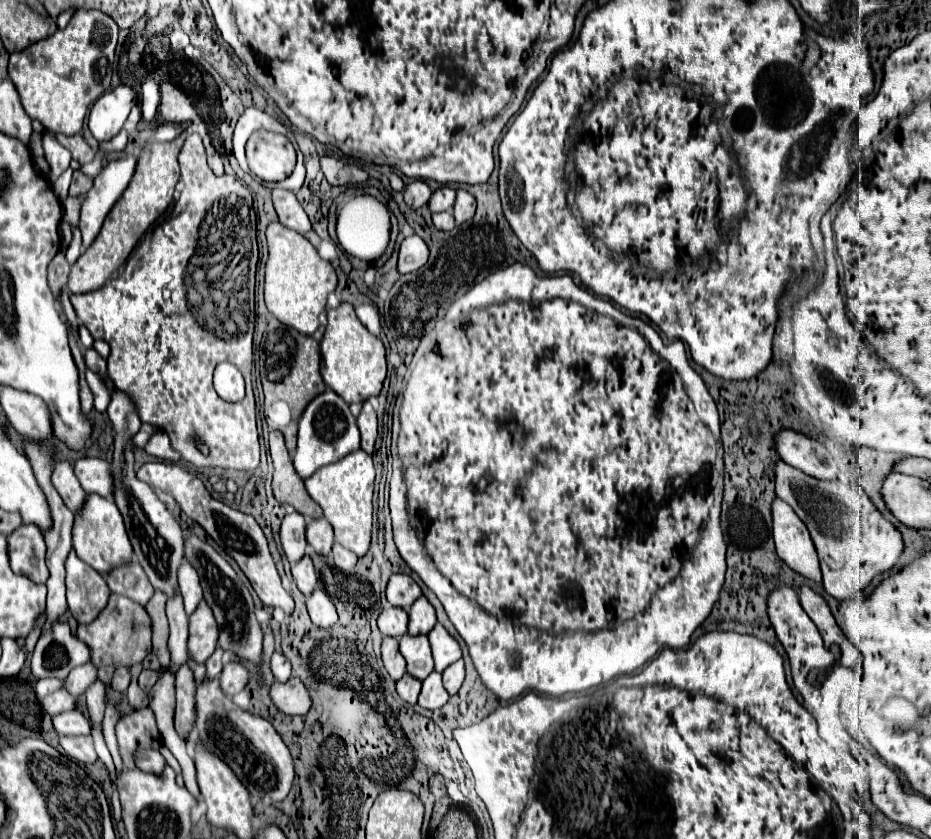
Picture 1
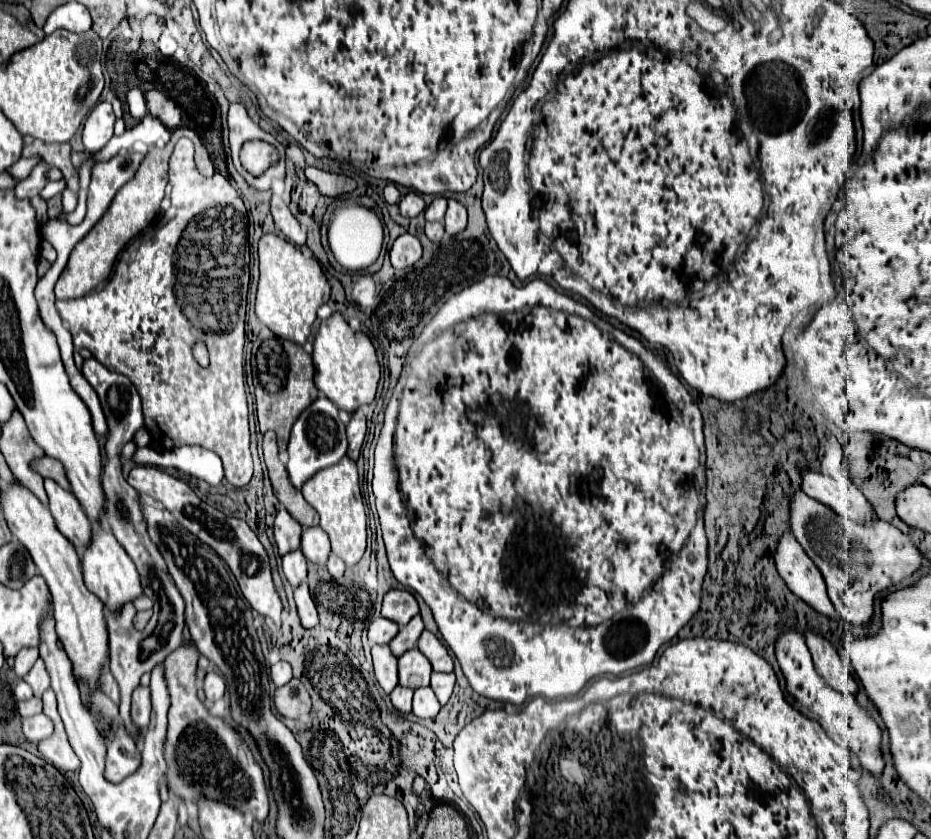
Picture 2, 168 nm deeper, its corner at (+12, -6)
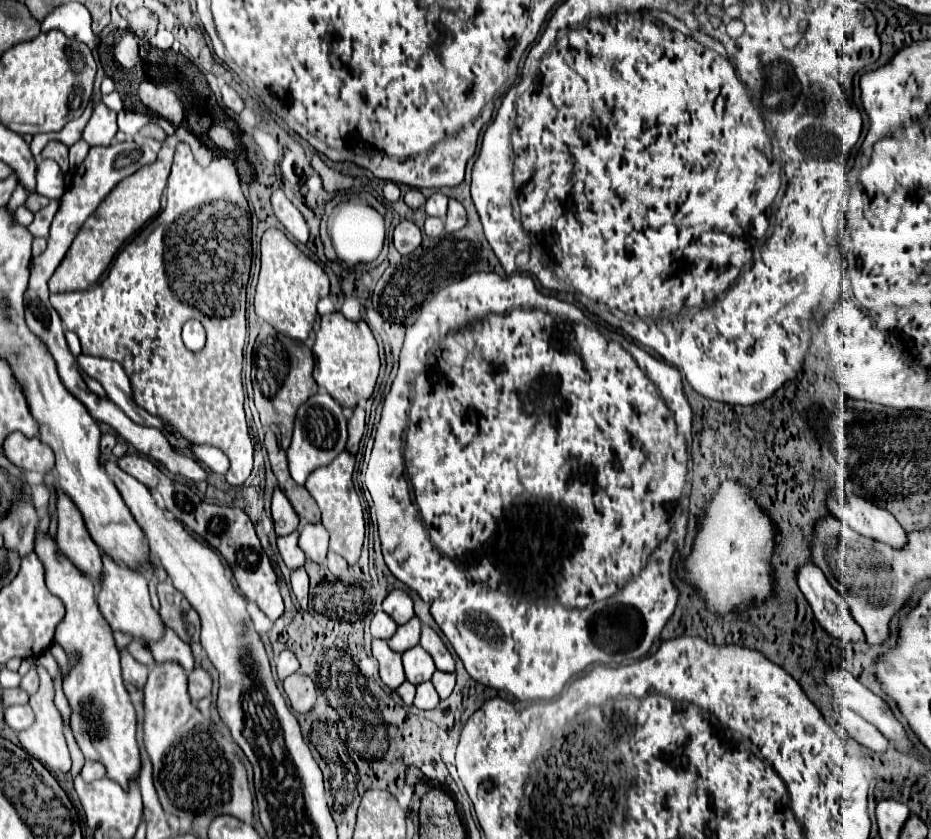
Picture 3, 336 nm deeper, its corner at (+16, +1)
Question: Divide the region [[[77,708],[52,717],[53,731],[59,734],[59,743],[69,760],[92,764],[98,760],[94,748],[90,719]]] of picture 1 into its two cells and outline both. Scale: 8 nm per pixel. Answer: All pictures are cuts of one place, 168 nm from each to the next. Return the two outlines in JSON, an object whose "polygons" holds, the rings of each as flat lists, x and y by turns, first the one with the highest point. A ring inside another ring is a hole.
{"polygons":[[[77,708,52,717,53,731,59,735,90,735,91,723,86,712]],[[59,735,59,743,69,760,80,764,92,764,98,760,91,735]]]}

